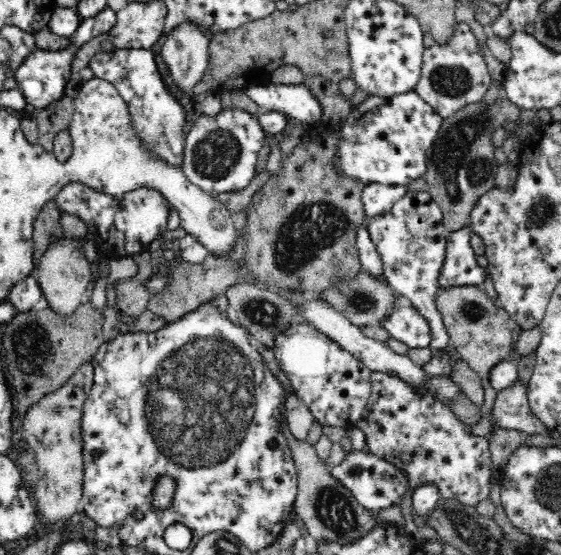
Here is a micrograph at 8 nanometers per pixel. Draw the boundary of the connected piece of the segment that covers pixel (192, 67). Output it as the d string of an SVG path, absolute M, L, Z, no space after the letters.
M185 26L161 41L161 58L167 66L171 82L181 92L192 92L203 79L208 66L209 41L203 38L203 31L193 26Z

